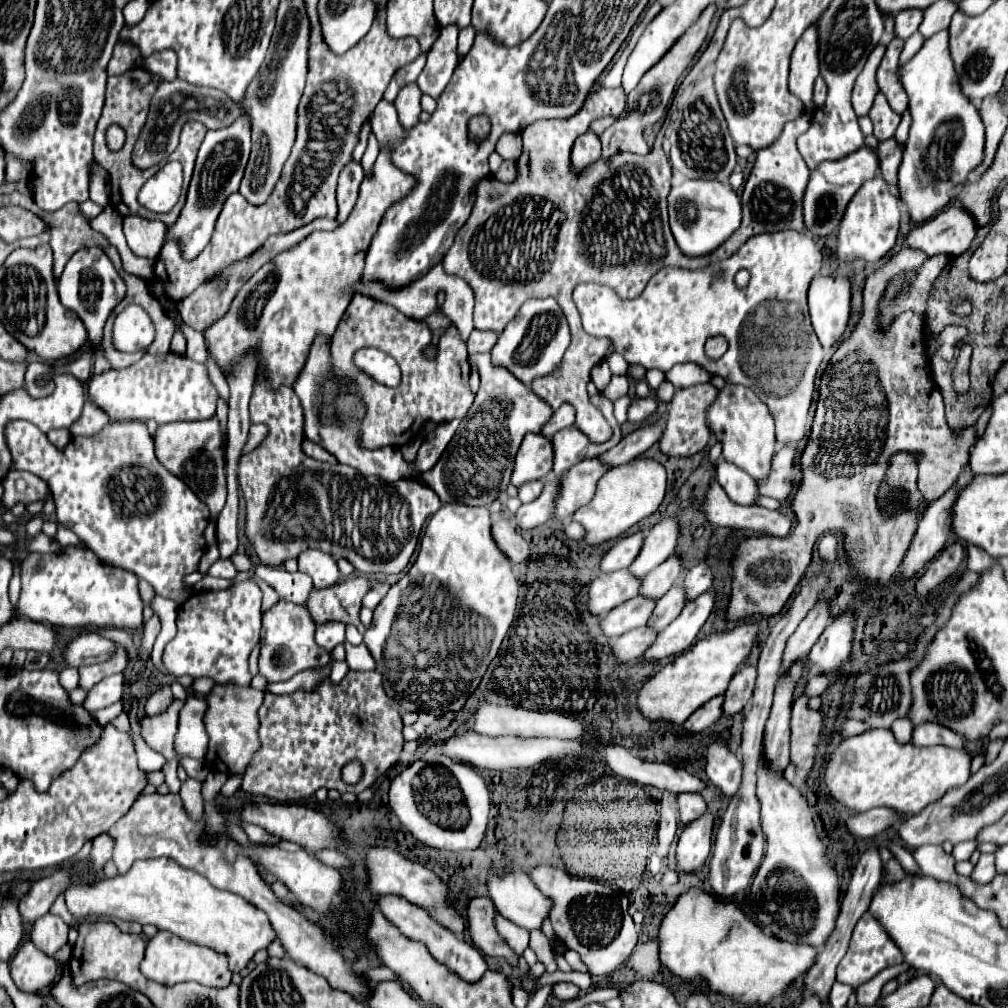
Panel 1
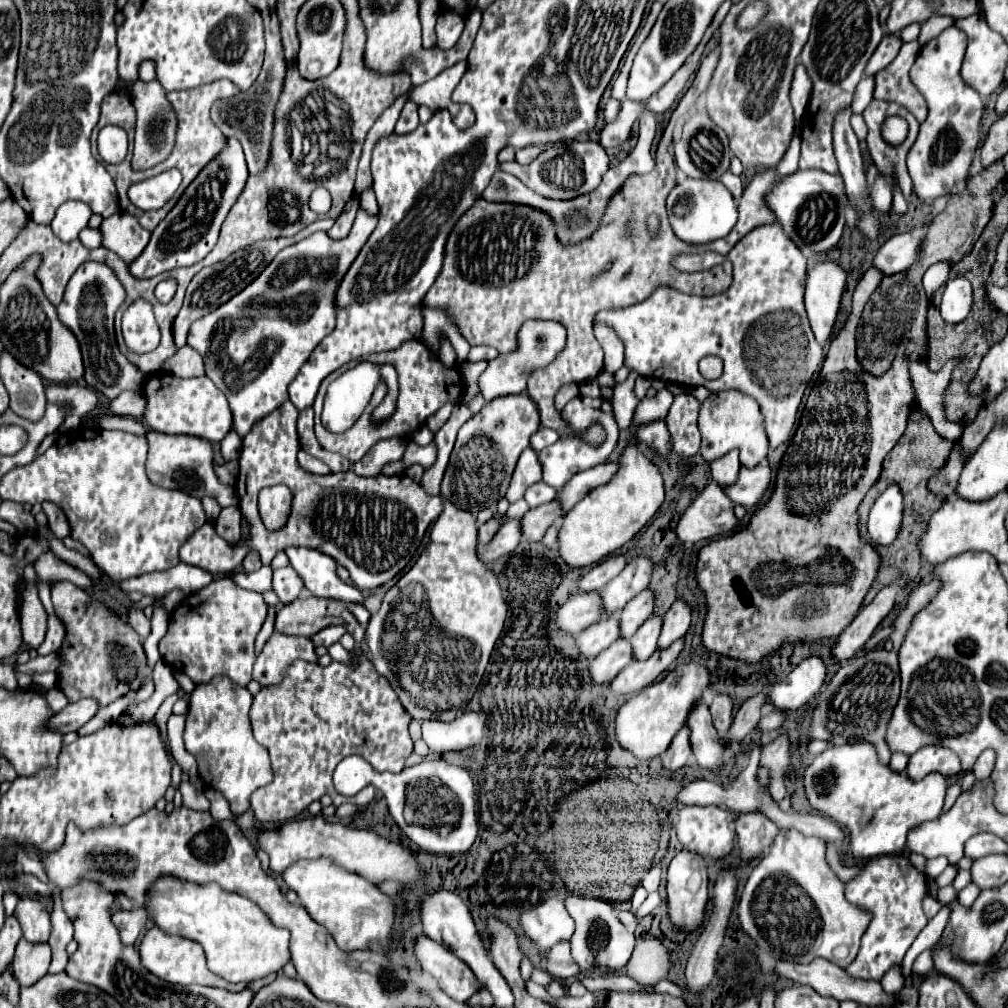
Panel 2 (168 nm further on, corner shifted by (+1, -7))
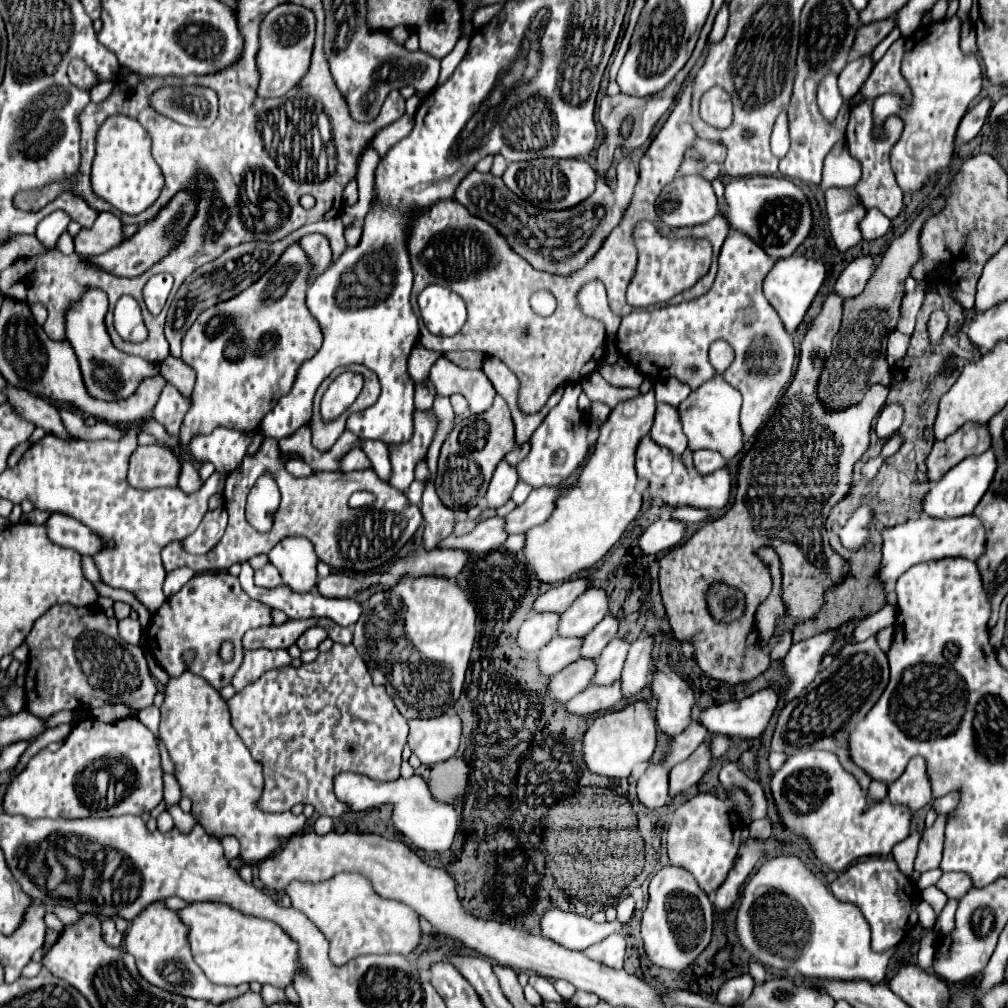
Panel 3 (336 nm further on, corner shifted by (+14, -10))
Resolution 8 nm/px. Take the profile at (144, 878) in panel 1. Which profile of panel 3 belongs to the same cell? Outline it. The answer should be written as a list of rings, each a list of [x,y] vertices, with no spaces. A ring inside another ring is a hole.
[[[194,902],[178,912],[184,924],[190,926],[188,938],[194,960],[214,984],[238,986],[244,982],[260,982],[284,990],[294,982],[296,972],[302,970],[298,944],[270,920],[244,916],[226,904],[216,902]]]

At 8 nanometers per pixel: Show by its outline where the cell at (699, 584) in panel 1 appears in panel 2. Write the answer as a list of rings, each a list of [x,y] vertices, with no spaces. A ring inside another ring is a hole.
[[[677,599],[671,605],[671,609],[665,613],[665,621],[659,637],[659,649],[669,647],[675,639],[685,635],[689,625],[691,625],[691,607],[683,599]]]

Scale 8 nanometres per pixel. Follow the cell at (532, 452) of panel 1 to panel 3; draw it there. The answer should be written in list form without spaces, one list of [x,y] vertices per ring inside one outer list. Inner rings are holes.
[[[504,460],[496,466],[496,472],[490,480],[490,486],[486,490],[486,502],[488,508],[500,508],[502,504],[506,504],[512,496],[512,490],[518,482],[518,474],[514,466],[508,466]]]

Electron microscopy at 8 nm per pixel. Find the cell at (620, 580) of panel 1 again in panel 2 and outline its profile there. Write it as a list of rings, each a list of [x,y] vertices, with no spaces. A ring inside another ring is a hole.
[[[579,593],[573,595],[555,615],[555,621],[559,625],[559,629],[567,631],[567,633],[581,633],[585,631],[589,625],[601,621],[605,617],[605,607],[601,601],[599,593]]]

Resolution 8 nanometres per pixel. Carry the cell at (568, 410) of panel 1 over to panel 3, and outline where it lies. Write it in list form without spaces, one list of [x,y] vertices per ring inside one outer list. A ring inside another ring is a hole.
[[[522,444],[522,446],[516,446],[512,452],[508,452],[508,456],[506,456],[506,462],[510,464],[510,466],[518,466],[518,462],[524,458],[528,454],[528,444]]]

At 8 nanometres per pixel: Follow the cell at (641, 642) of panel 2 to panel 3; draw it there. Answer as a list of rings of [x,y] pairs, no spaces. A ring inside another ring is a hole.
[[[620,638],[610,640],[596,660],[596,674],[592,678],[592,684],[608,686],[620,680],[620,672],[622,672],[624,656],[628,654],[628,648],[630,644],[626,640],[620,640]]]

